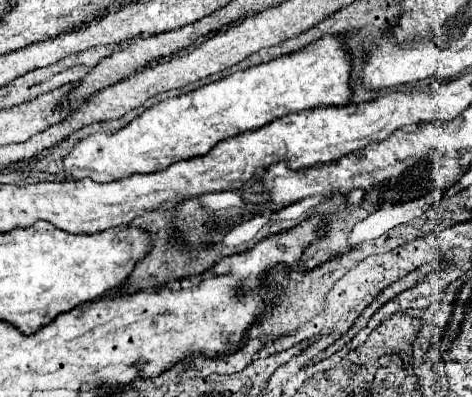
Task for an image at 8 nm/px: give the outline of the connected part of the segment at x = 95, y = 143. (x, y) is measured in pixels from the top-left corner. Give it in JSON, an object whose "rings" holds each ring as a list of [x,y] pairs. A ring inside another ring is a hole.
{"rings":[[[323,37],[311,43],[309,47],[305,47],[303,51],[233,73],[227,79],[221,79],[211,85],[203,85],[197,91],[191,91],[187,95],[159,101],[157,105],[145,109],[139,117],[135,117],[131,123],[127,123],[125,127],[121,127],[119,131],[111,135],[93,133],[89,137],[83,137],[69,151],[69,155],[63,157],[65,177],[73,181],[79,181],[83,177],[89,177],[93,181],[115,181],[131,173],[153,173],[153,171],[169,167],[175,161],[189,159],[195,155],[205,155],[219,141],[239,135],[249,129],[259,129],[271,123],[273,119],[279,119],[291,113],[301,113],[301,111],[315,109],[315,107],[347,105],[349,95],[351,95],[349,69],[351,69],[351,59],[347,51],[343,49],[343,43],[339,43],[339,37]]]}

